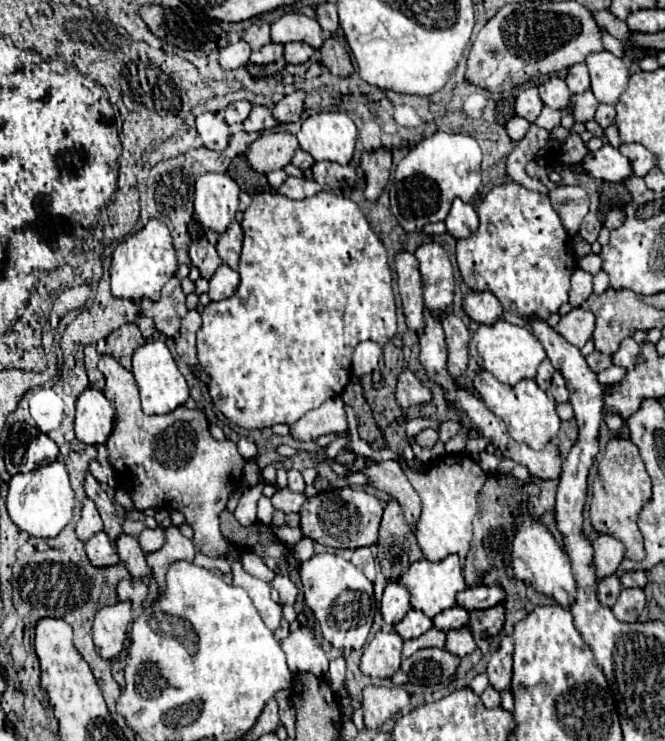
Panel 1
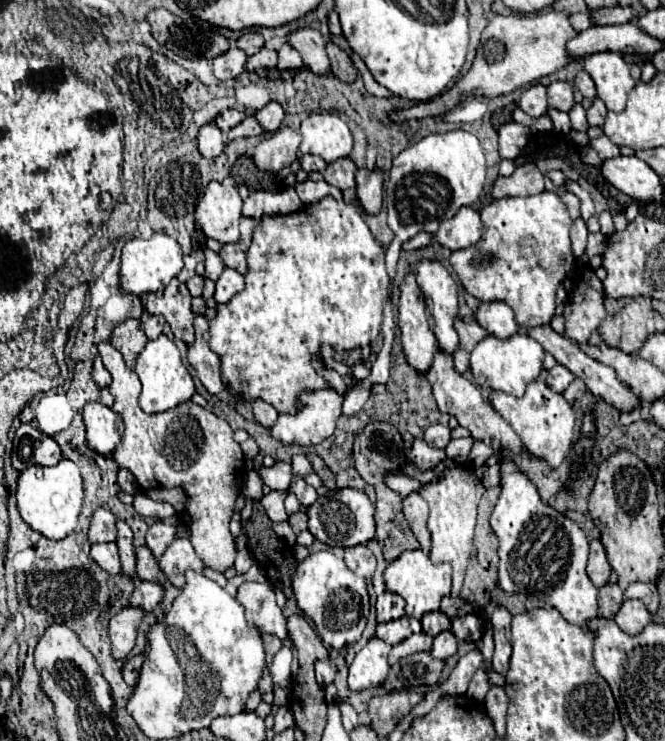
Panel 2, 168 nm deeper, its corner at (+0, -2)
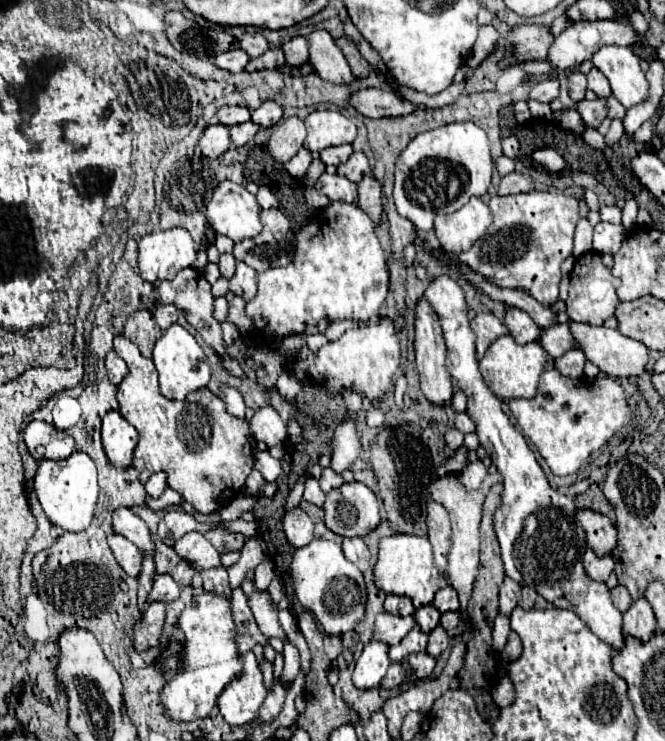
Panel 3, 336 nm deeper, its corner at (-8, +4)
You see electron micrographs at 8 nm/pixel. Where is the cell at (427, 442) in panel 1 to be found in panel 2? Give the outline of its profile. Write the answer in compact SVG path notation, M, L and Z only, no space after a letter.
M429 425L427 427L427 431L425 431L425 441L427 441L427 445L431 445L431 447L437 447L437 449L445 449L447 445L449 445L449 441L451 441L451 437L449 437L449 427L445 427L445 425Z

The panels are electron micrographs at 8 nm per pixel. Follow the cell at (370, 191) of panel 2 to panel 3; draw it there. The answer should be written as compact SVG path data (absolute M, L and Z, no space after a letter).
M365 175L365 179L361 179L357 203L369 215L369 219L379 225L383 213L383 187L373 175Z

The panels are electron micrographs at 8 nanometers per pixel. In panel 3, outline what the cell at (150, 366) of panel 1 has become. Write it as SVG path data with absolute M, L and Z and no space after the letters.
M179 323L171 325L161 335L161 339L157 339L155 349L153 349L153 363L159 371L159 391L167 399L185 399L189 393L207 387L209 377L211 377L211 369L205 361L203 349L195 341L195 337Z

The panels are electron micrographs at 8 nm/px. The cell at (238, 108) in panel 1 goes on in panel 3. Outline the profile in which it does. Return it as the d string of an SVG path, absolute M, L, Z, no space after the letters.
M235 105L235 107L221 107L219 113L217 113L217 119L219 119L219 123L231 127L231 125L239 125L239 123L249 121L251 113L249 113L247 107L239 107L239 105Z

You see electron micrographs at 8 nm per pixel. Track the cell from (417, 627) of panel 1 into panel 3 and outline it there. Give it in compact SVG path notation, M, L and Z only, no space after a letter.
M383 611L377 615L373 637L387 645L397 645L413 627L415 627L413 615L401 617L401 615L389 615L387 611Z

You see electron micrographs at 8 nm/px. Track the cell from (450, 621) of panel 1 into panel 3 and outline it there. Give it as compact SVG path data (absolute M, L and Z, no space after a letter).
M433 605L421 607L419 611L415 611L415 621L417 621L417 625L421 627L423 633L429 633L429 631L433 631L433 629L439 625L441 613L439 613L437 607L433 607Z

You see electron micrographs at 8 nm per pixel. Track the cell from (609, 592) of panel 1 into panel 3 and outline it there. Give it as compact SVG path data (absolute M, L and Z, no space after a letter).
M617 585L617 587L611 589L611 597L613 597L613 605L615 605L621 613L625 613L625 611L629 609L629 605L633 603L627 587L621 587L621 585Z

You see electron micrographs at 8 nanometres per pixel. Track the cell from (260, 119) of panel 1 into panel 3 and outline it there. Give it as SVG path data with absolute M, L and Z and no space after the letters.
M253 121L233 125L233 127L231 127L231 143L233 143L235 147L243 147L245 143L249 143L249 141L255 137L257 131L259 131L259 127L257 127Z

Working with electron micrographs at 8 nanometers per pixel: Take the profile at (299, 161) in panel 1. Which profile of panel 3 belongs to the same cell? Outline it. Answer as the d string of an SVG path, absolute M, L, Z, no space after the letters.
M339 145L339 147L327 147L323 149L319 155L321 155L321 161L325 165L341 165L349 159L349 155L353 153L353 147L351 145Z

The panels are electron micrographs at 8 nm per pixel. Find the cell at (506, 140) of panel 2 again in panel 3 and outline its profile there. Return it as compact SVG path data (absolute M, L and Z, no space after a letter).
M511 133L503 139L503 155L511 157L511 159L515 159L519 155L519 141L517 141L515 133Z

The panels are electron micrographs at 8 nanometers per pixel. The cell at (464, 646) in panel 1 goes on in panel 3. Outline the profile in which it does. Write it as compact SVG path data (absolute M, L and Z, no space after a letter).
M439 625L429 633L429 645L427 645L427 653L431 657L439 657L451 643L451 637L447 635L447 631Z

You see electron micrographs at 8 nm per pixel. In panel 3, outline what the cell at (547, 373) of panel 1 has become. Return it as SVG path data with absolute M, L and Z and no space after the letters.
M559 315L559 321L555 327L541 333L541 345L553 359L561 357L565 351L573 347L573 335L569 331L569 317Z

